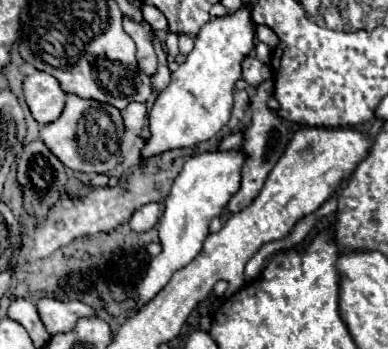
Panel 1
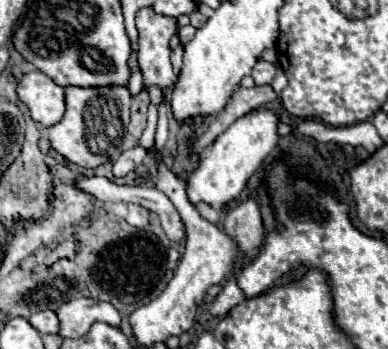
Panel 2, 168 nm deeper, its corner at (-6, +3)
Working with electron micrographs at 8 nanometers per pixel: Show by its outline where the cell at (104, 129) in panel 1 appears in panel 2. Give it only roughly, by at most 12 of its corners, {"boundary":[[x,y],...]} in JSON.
{"boundary":[[66,87],[52,149],[96,169],[120,147],[130,91]]}

